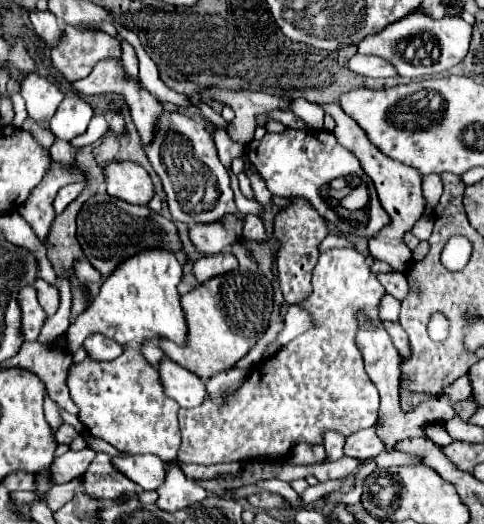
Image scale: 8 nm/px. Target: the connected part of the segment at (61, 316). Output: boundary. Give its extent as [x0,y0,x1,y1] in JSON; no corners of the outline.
[39,276,71,344]

